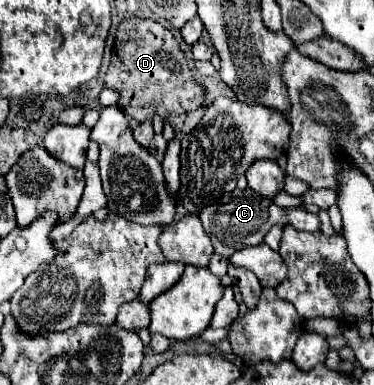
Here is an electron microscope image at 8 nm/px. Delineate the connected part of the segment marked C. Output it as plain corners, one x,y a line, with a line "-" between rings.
247,188
247,190
233,190
231,194
225,194
225,198
221,198
221,202
205,206
201,210
199,218
201,218
207,234
213,240
215,254
225,256
225,258
229,258
233,252
245,248
245,246
261,244
263,236
267,234
267,230
275,222
285,222
285,224
295,226
297,230
311,232
311,234
317,234
319,226
321,226
317,214
311,214
311,212
307,212
303,208
289,208
289,210
279,208
269,198
263,198
263,196
255,194
251,188

